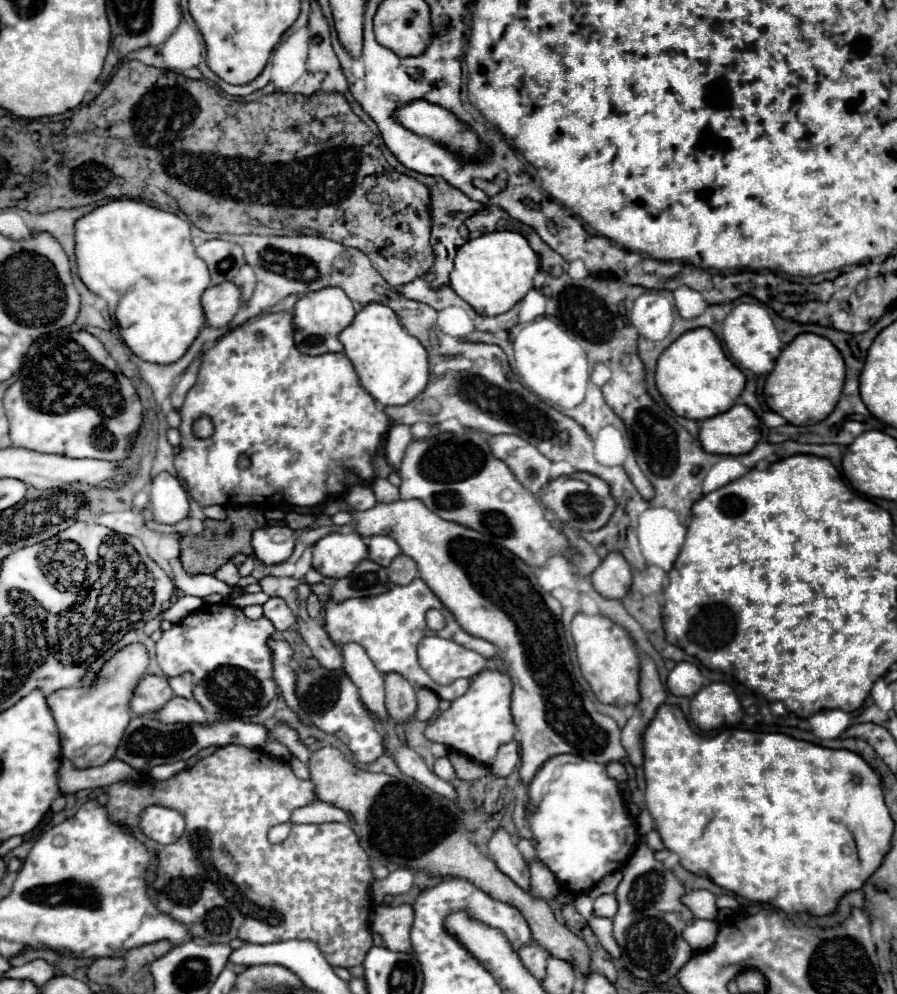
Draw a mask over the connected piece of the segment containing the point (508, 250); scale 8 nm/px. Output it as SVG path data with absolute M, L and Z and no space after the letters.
M496 230L468 240L464 246L458 248L454 258L454 270L450 272L450 286L478 314L498 316L508 312L516 302L526 296L528 290L534 288L532 280L538 268L538 256L522 234Z

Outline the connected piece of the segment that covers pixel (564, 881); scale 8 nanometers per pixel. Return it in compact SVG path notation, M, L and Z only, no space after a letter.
M568 762L558 770L558 778L548 784L548 792L536 806L532 814L528 814L528 826L532 832L532 840L536 842L536 858L558 878L558 882L570 890L572 894L586 894L600 882L606 874L620 870L628 856L636 848L638 832L634 820L626 814L622 796L618 790L618 782L606 774L606 766L598 762Z

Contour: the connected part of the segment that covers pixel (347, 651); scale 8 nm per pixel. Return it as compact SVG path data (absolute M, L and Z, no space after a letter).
M344 644L342 656L344 672L358 686L360 698L366 704L366 708L378 718L388 720L388 712L384 708L384 676L376 670L364 648L360 644Z

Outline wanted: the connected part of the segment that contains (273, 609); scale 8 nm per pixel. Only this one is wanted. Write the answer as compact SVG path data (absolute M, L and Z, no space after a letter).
M270 598L264 604L264 618L268 618L278 632L288 630L296 622L296 618L292 616L292 610L282 598Z

